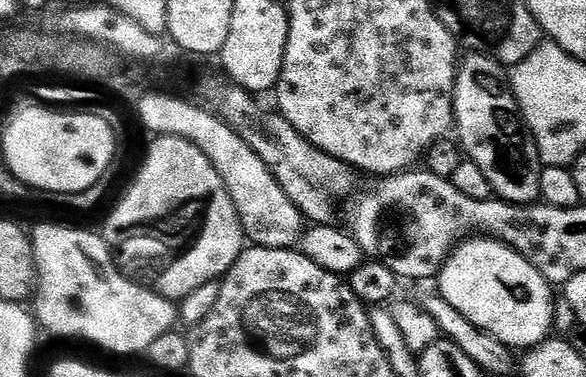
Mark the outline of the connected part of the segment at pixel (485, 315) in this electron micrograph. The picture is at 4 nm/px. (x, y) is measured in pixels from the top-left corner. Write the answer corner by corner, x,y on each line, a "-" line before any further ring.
473,237
461,243
440,270
439,283
439,294
450,301
466,321
478,325
480,331
493,335
508,347
531,349
553,334
556,311
553,284
544,279
526,257
497,239

